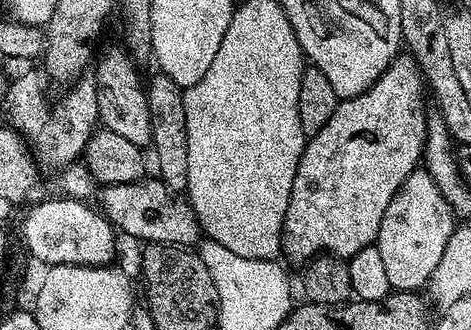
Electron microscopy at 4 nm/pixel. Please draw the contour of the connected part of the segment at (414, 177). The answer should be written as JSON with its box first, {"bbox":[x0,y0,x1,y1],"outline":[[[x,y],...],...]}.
{"bbox":[375,168,454,292],"outline":[[[424,168],[413,170],[411,176],[403,180],[399,192],[395,192],[391,204],[387,204],[375,243],[394,291],[417,292],[428,283],[431,272],[435,272],[439,260],[443,260],[443,248],[447,248],[447,240],[451,240],[454,225],[453,209],[443,200],[439,184],[431,180]]]}

